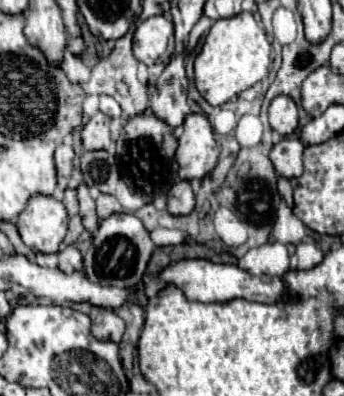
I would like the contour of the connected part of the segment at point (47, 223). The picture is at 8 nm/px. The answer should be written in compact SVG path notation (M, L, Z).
M52 196L30 198L24 212L16 220L16 228L24 244L40 254L54 254L68 228L68 212L62 202Z

